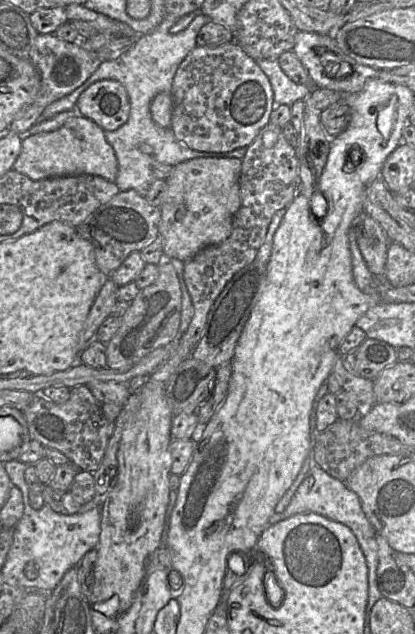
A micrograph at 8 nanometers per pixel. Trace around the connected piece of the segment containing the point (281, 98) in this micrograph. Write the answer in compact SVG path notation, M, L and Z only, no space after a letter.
M260 59L255 61L270 81L276 105L291 106L298 100L306 100L310 95L310 88L292 81L283 72L278 60Z

